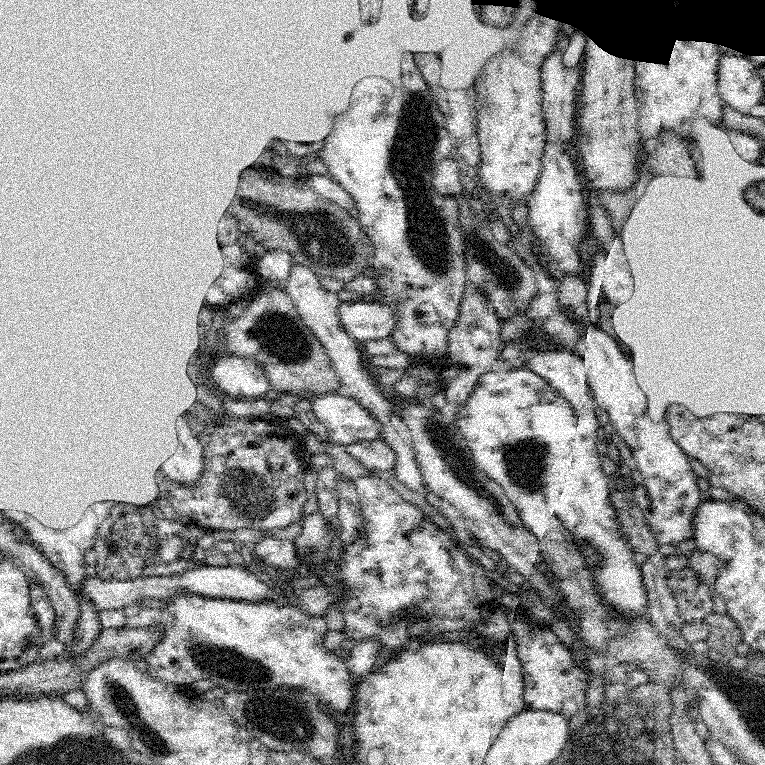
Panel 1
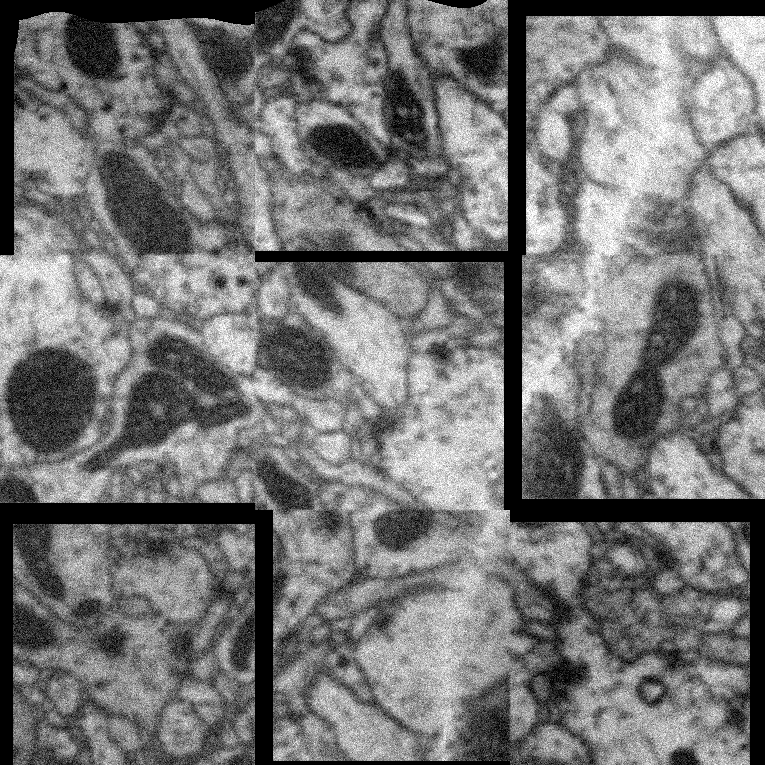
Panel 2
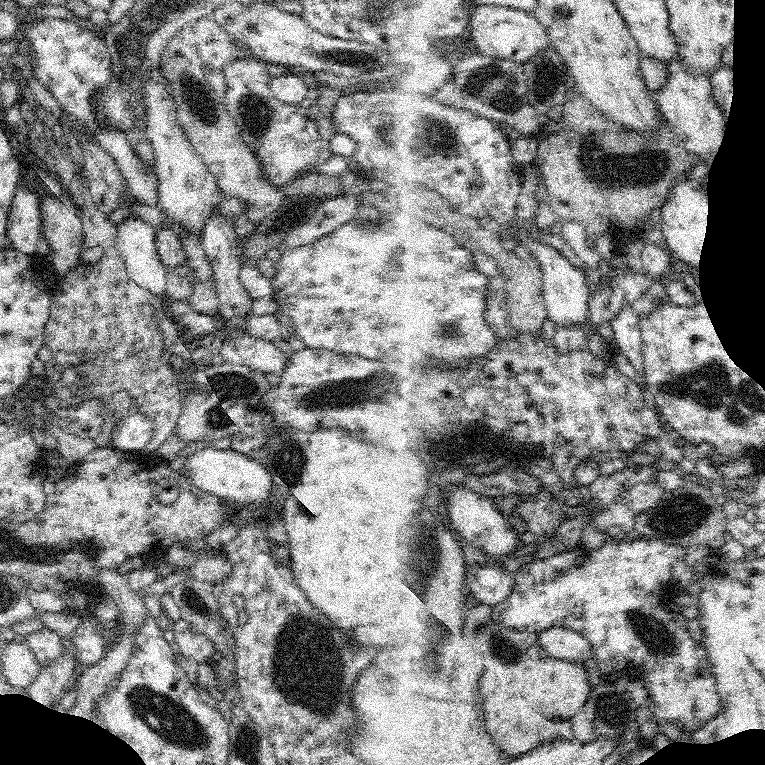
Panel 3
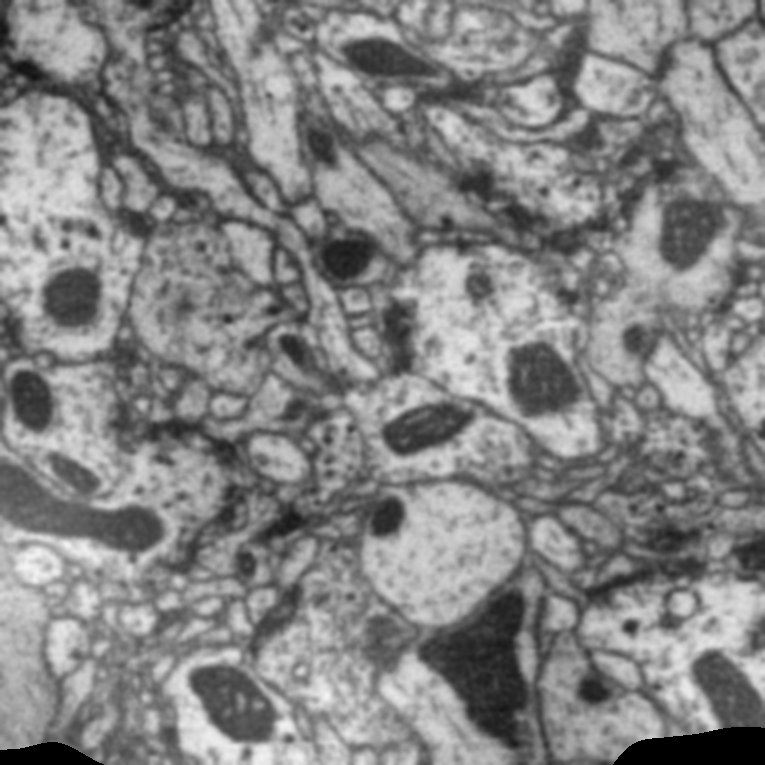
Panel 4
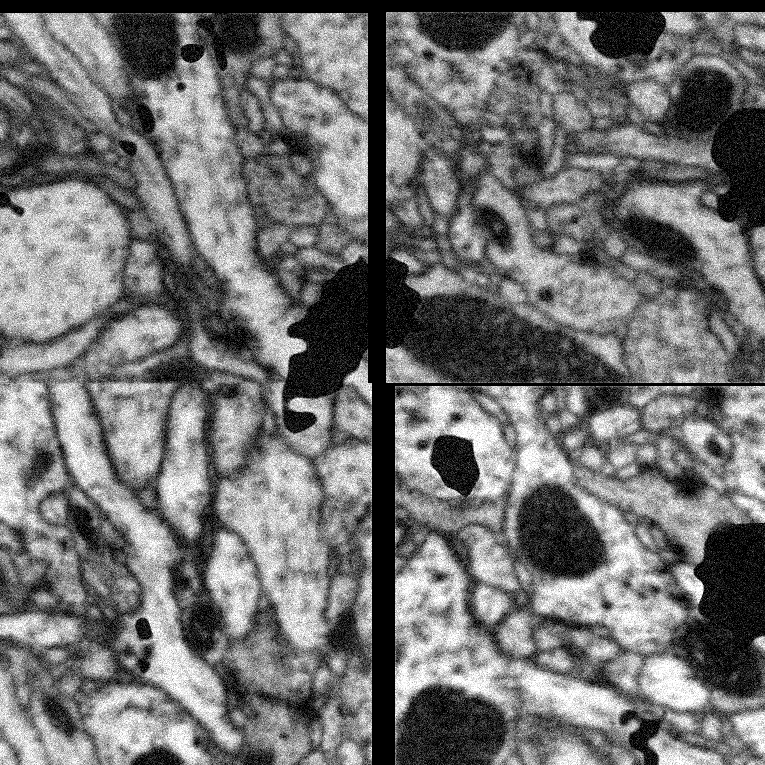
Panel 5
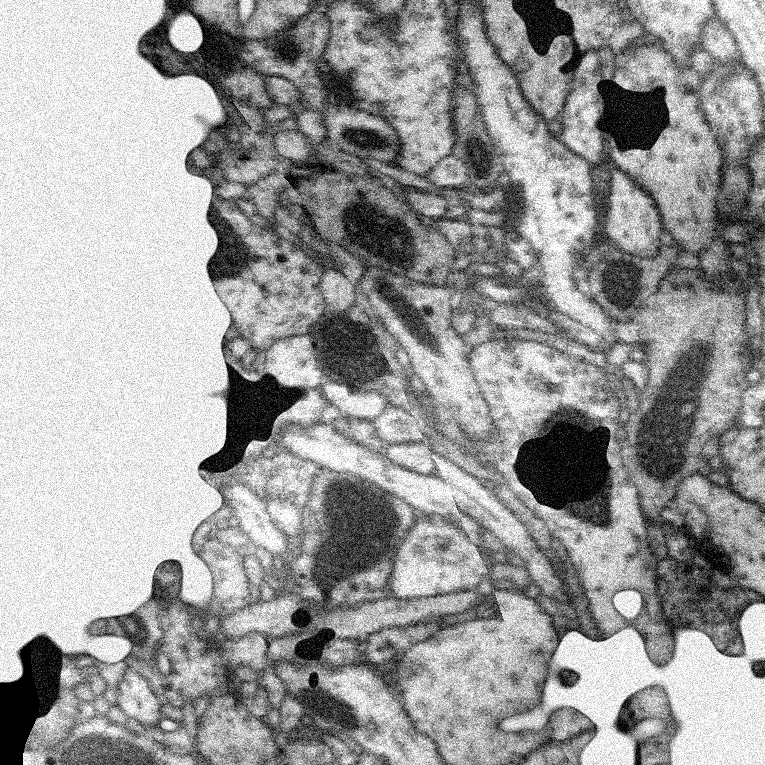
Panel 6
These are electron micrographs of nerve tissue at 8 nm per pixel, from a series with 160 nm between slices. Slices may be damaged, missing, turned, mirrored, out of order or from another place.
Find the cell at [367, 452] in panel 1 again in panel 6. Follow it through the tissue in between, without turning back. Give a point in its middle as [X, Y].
[397, 425]

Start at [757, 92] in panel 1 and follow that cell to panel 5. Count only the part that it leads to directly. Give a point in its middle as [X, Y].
[353, 417]

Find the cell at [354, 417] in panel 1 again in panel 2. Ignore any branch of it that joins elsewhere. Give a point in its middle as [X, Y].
[264, 385]

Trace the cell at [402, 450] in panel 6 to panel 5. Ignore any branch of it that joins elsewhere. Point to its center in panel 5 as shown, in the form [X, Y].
[760, 38]

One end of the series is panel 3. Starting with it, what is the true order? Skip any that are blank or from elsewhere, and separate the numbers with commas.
3, 4, 2, 6, 5, 1

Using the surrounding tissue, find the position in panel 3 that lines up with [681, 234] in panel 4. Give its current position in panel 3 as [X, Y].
[586, 187]

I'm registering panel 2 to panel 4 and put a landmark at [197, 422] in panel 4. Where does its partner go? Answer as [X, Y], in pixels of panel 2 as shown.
[189, 535]

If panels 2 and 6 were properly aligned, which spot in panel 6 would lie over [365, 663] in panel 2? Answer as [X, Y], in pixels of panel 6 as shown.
[411, 685]

